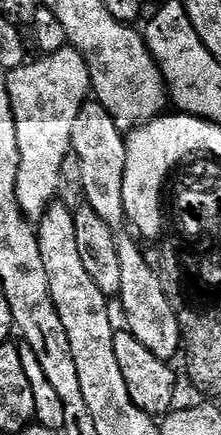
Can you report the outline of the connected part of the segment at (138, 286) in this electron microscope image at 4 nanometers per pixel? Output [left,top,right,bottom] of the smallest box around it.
[118,243,182,362]

